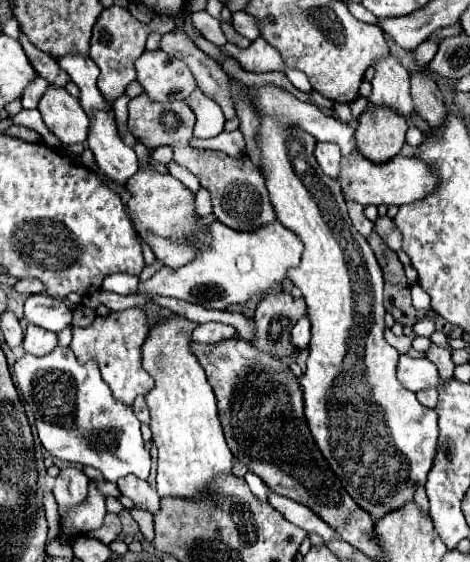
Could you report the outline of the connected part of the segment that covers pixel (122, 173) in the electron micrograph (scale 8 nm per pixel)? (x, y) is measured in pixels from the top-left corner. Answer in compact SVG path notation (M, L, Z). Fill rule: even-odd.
M113 109L93 111L89 125L87 147L93 151L99 169L119 185L125 185L131 175L137 173L137 157L127 147L117 131Z

